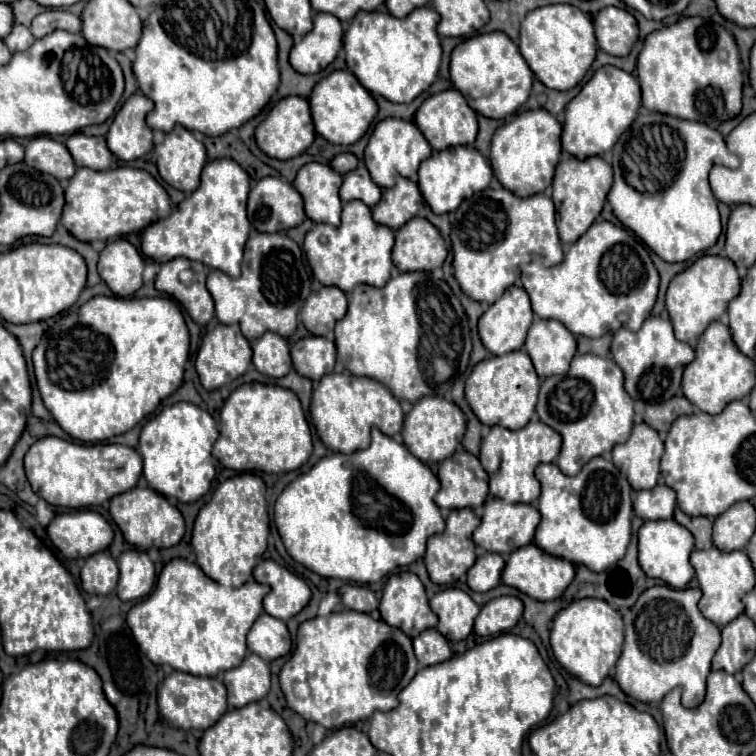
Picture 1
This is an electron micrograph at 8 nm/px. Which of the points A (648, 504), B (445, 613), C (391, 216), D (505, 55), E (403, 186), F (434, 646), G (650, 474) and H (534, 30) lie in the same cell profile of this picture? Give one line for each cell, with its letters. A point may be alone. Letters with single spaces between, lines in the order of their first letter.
A
B
C E
D
F
G
H

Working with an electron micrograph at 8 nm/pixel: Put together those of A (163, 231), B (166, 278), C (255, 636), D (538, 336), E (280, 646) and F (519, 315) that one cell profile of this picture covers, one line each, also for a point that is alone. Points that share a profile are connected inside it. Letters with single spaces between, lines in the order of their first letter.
A
B
C E
D
F

